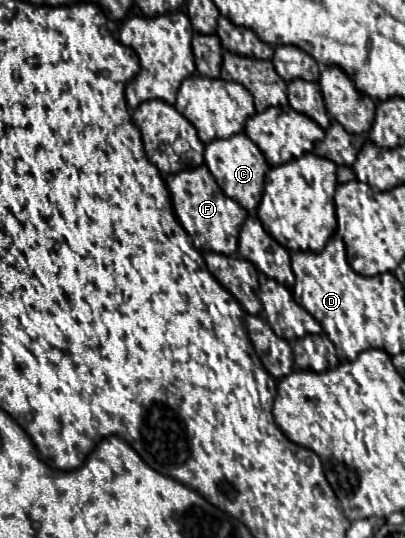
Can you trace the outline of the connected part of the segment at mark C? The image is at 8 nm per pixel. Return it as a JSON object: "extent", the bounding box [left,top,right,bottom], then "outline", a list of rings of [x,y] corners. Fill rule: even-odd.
{"extent":[204,132,270,212],"outline":[[[244,132],[234,134],[230,138],[216,138],[208,142],[204,150],[204,160],[226,196],[240,202],[240,206],[246,208],[248,212],[254,212],[258,208],[264,190],[264,174],[268,172],[270,166],[262,156],[260,148]]]}

